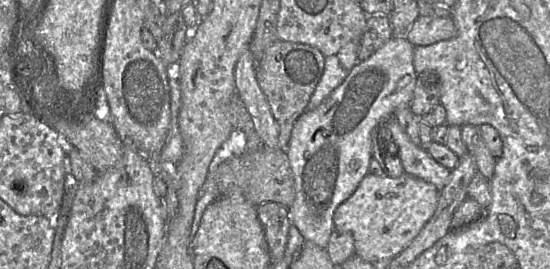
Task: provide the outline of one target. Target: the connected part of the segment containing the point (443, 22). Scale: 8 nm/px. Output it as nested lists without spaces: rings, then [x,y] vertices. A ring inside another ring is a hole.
[[[419,16],[408,34],[408,41],[414,46],[431,45],[456,36],[457,29],[452,17]]]

